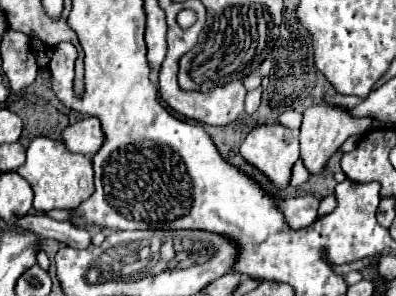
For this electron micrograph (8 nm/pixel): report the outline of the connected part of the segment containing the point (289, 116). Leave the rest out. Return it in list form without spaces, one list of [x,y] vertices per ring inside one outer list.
[[[290,108],[287,109],[287,112],[283,112],[281,116],[279,116],[279,124],[285,124],[288,128],[299,128],[303,119],[303,115],[292,110]]]

